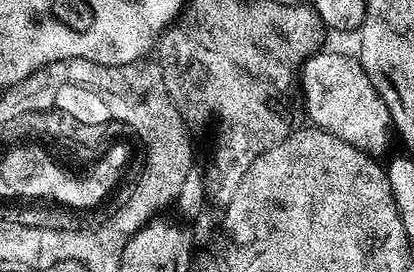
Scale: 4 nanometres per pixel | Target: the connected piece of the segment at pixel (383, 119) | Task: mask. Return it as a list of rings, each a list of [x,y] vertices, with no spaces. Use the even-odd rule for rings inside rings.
[[[321,50],[305,61],[300,72],[302,88],[302,107],[315,126],[326,133],[346,141],[346,145],[354,145],[362,153],[373,157],[380,154],[394,143],[392,118],[378,97],[378,89],[366,77],[366,69],[362,69],[359,58],[343,55],[340,51]]]

